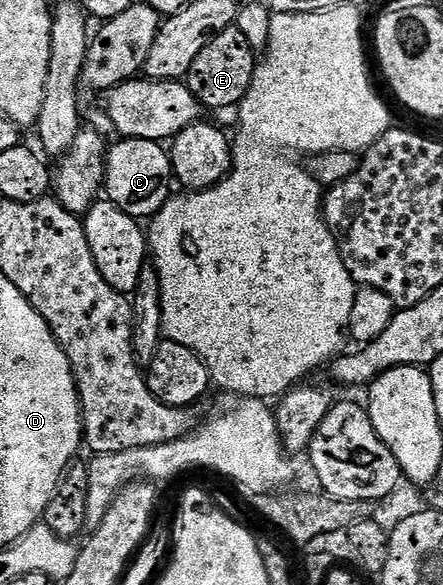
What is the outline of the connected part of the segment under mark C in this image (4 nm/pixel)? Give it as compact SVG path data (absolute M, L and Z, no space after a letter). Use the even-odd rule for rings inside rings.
M125 138L117 141L119 144L111 143L106 154L106 183L104 185L105 195L120 210L124 210L135 218L153 218L162 207L170 200L172 189L170 184L175 183L174 168L170 164L169 151L157 140L128 140Z

